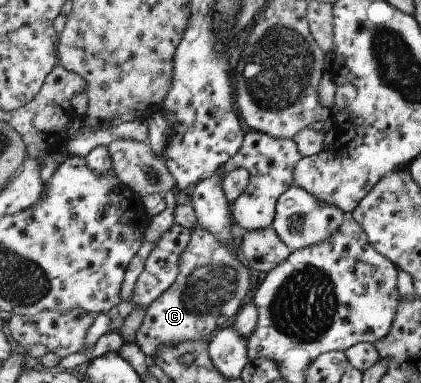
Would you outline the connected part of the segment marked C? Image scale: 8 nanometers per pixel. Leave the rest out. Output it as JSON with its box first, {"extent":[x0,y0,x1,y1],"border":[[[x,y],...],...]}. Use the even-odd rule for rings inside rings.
{"extent":[136,225,253,356],"border":[[[200,225],[192,230],[191,244],[181,254],[179,260],[179,278],[162,296],[159,296],[147,309],[146,318],[136,337],[136,344],[146,356],[155,356],[163,346],[177,346],[181,342],[189,340],[207,339],[210,334],[217,332],[217,328],[223,328],[227,320],[235,318],[239,310],[244,306],[245,296],[251,292],[253,284],[253,270],[246,260],[235,258],[235,252],[223,244],[217,236],[213,236],[209,230]]]}

